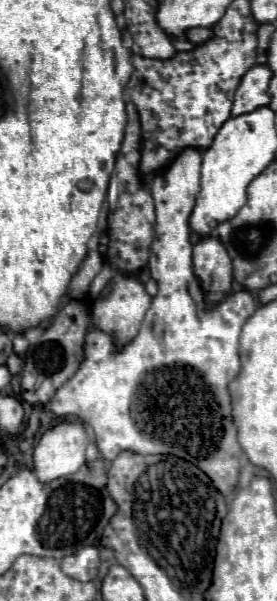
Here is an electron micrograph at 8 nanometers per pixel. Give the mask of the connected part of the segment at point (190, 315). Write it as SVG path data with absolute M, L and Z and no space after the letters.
M184 149L168 169L147 177L156 215L148 269L158 283L158 295L152 299L152 307L148 309L138 335L118 353L110 353L110 335L100 329L90 331L84 343L86 359L74 377L56 391L46 407L58 417L80 419L92 427L98 449L108 461L116 459L120 451L132 451L140 455L174 455L200 467L212 479L214 487L224 497L230 497L238 487L242 447L232 421L228 383L240 373L238 337L244 321L256 311L258 303L250 291L236 291L228 293L220 303L208 305L206 293L200 287L200 279L194 275L188 219L200 191L200 161L202 155L198 149Z

